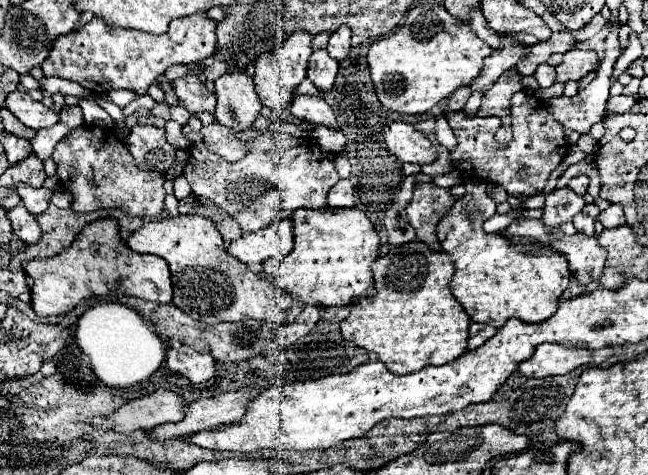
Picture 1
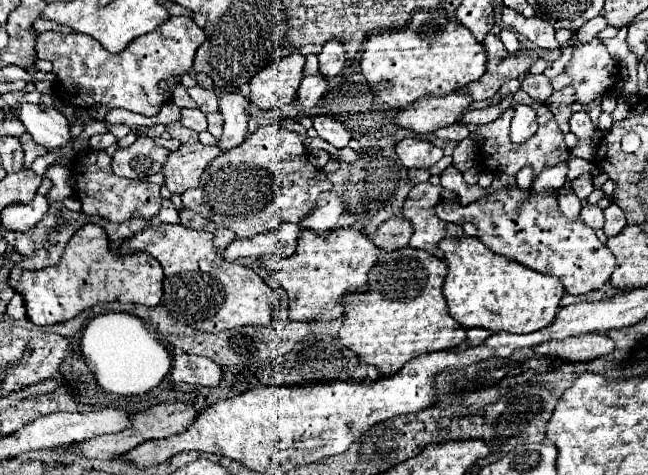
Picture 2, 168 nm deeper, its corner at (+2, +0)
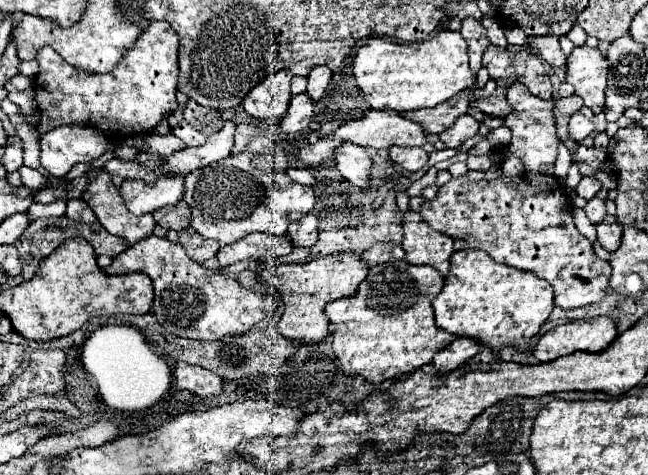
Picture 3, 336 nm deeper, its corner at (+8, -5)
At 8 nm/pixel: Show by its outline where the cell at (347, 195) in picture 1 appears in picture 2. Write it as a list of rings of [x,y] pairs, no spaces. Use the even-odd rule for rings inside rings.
[[[324,191],[318,197],[316,207],[304,219],[304,223],[300,223],[300,227],[312,229],[316,233],[332,231],[336,227],[338,219],[344,215],[344,211],[346,211],[346,203],[342,201],[342,197],[336,191]]]

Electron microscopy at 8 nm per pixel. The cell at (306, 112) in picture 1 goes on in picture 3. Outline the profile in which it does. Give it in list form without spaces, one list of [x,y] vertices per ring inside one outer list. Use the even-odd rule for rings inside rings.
[[[342,146],[342,150],[338,150],[338,158],[334,160],[336,168],[342,172],[342,176],[352,182],[354,186],[368,190],[370,188],[370,180],[372,180],[372,156],[360,148],[360,146]]]

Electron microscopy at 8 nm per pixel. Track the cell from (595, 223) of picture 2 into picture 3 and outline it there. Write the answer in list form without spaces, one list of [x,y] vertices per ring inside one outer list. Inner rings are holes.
[[[596,196],[596,198],[588,200],[588,204],[584,206],[584,212],[594,224],[600,224],[604,220],[604,216],[606,216],[606,202]]]

